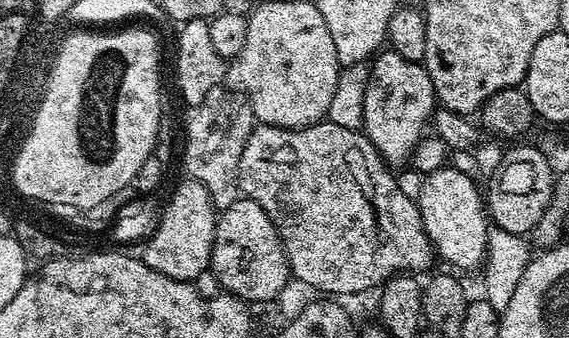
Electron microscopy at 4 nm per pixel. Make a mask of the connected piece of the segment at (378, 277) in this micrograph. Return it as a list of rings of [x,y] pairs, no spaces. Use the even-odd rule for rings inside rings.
[[[325,119],[318,122],[317,125],[307,125],[304,129],[283,129],[273,125],[257,124],[242,147],[242,155],[238,163],[238,183],[241,194],[247,200],[258,203],[258,207],[262,207],[262,211],[266,211],[266,215],[270,215],[270,219],[275,221],[280,241],[284,244],[284,254],[288,256],[291,276],[310,283],[310,286],[316,289],[317,294],[340,295],[336,293],[364,293],[367,289],[372,288],[375,290],[377,287],[383,286],[385,281],[391,281],[401,271],[416,275],[419,269],[426,268],[431,261],[434,261],[432,240],[424,230],[420,208],[417,207],[411,196],[408,198],[400,190],[400,185],[391,172],[395,173],[361,130],[340,127]]]

